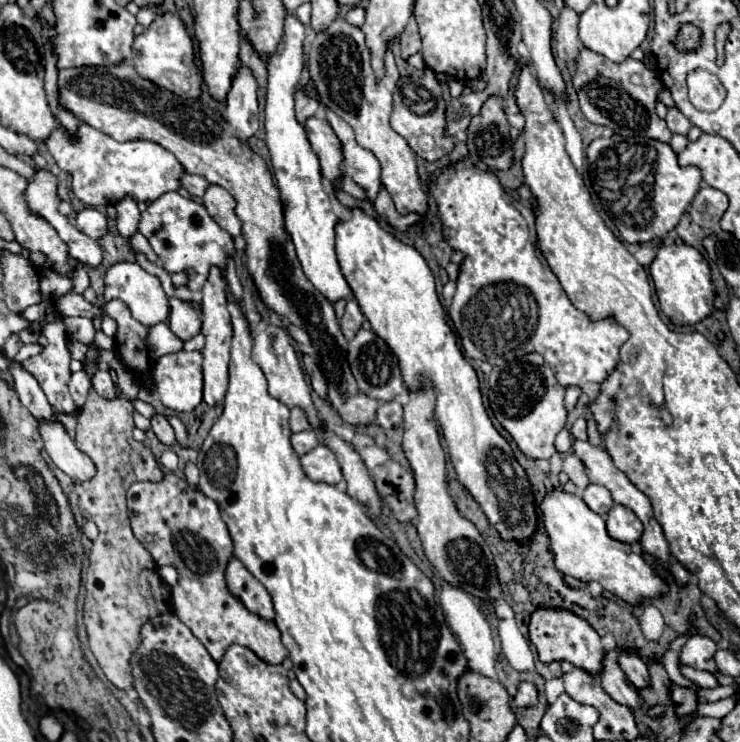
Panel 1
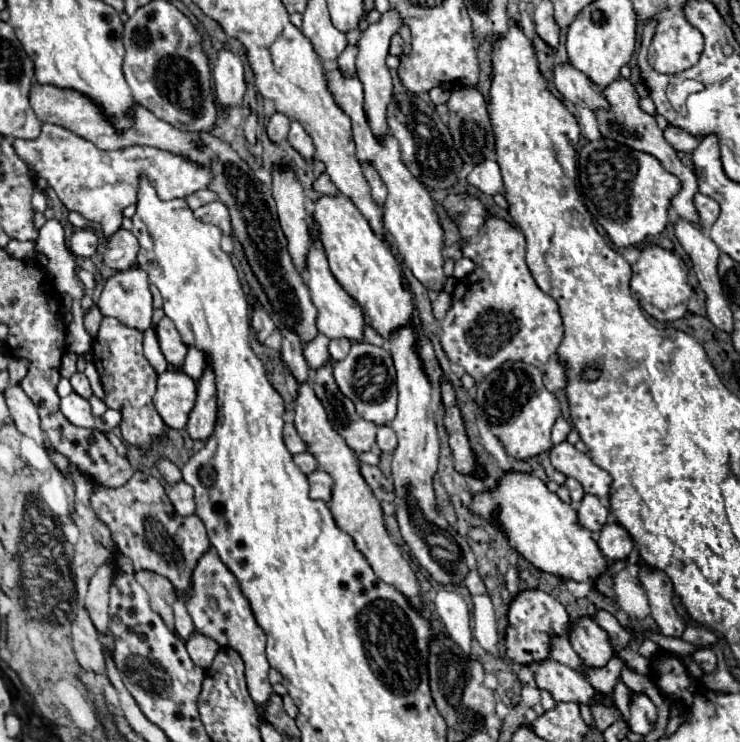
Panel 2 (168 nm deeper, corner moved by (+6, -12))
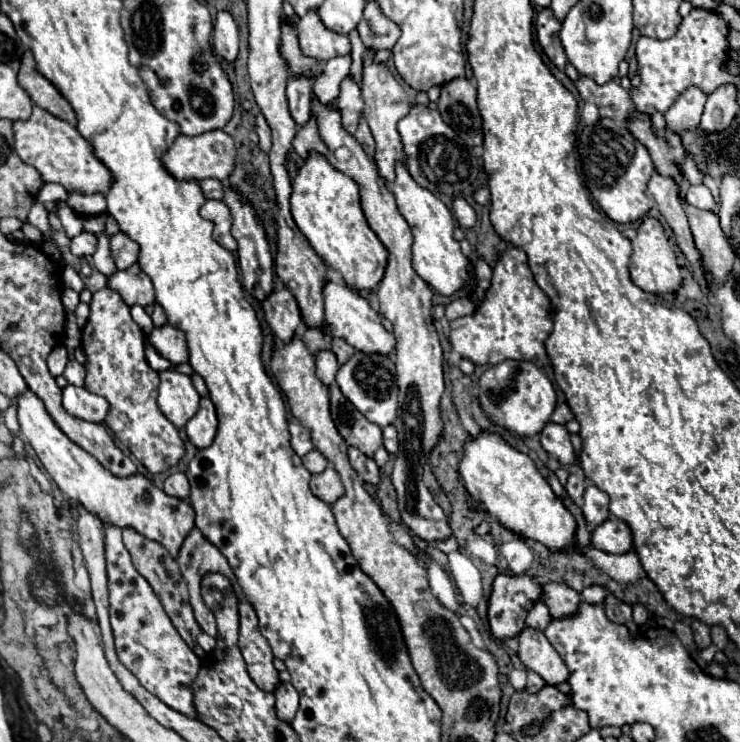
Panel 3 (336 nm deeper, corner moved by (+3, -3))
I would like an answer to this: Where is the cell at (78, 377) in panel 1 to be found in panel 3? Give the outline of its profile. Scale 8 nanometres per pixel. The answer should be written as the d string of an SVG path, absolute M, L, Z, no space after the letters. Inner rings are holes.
M67 385L63 389L63 407L73 417L91 423L101 423L109 411L109 403L105 403L101 395L95 395L91 391L85 391L85 387L75 385Z

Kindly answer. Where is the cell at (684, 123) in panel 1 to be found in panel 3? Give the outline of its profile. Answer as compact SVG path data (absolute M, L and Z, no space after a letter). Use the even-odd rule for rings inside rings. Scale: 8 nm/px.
M687 87L675 101L675 105L665 113L667 125L671 125L677 133L691 131L701 121L701 111L705 107L707 95L697 87Z

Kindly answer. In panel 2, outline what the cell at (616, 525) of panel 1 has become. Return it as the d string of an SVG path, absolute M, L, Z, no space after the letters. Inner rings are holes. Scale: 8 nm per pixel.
M610 522L600 530L600 538L598 538L598 546L602 550L602 554L610 560L624 560L630 556L630 552L634 550L634 540L632 536L626 532L624 526Z

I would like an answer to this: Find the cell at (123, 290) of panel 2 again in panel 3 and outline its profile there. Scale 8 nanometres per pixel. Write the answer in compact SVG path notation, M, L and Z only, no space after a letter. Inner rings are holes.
M131 265L125 271L117 271L109 277L109 287L113 287L127 305L151 305L155 303L155 291L151 279L139 269L139 265Z

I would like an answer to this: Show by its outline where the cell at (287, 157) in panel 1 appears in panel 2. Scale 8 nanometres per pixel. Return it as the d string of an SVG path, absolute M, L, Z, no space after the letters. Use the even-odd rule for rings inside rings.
M314 234L314 238L310 240L310 250L306 254L306 286L310 290L310 298L312 298L314 306L318 310L316 326L320 330L320 334L324 334L328 338L362 340L362 330L366 326L362 308L358 306L358 302L348 292L344 292L344 288L338 284L338 280L330 272L326 252L322 248L322 242L320 242L318 234Z

